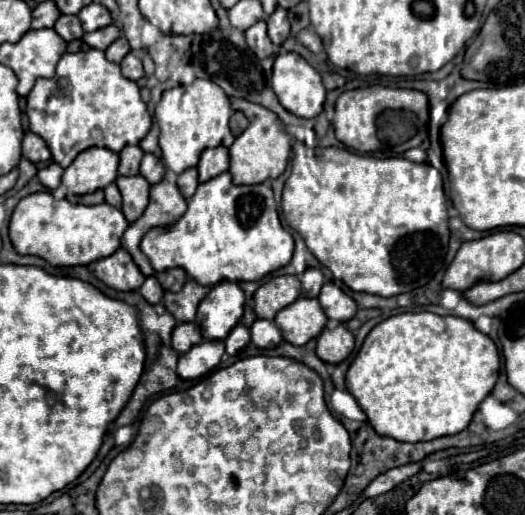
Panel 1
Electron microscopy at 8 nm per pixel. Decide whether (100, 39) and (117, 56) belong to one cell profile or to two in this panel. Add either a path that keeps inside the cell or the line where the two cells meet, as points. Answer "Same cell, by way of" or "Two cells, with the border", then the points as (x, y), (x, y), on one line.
Two cells, with the border (105, 51), (108, 47), (110, 47), (112, 43), (114, 43), (116, 39), (118, 39), (118, 37), (121, 37), (122, 33)

